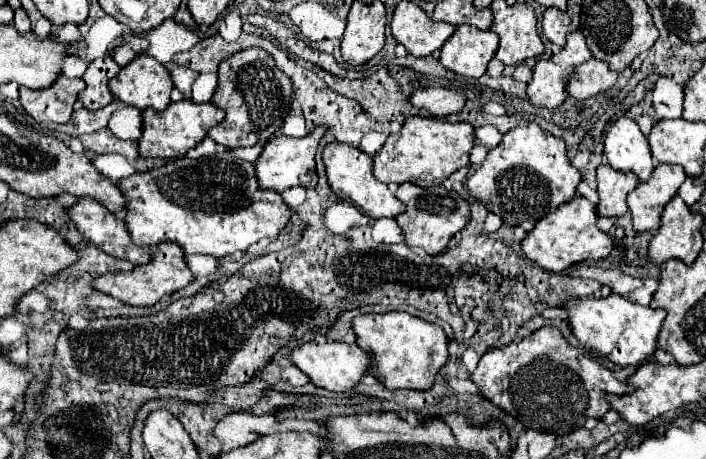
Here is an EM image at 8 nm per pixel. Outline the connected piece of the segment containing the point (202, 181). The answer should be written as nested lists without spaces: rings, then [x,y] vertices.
[[[228,151],[222,155],[212,155],[204,159],[176,159],[162,167],[148,169],[146,173],[134,173],[118,181],[118,187],[126,199],[126,229],[132,241],[140,247],[154,247],[160,241],[178,243],[186,255],[202,253],[212,257],[224,257],[226,253],[246,251],[252,243],[264,237],[278,237],[280,231],[288,225],[292,213],[284,205],[282,195],[272,191],[260,191],[256,187],[256,171],[254,165],[248,161],[240,161]]]

